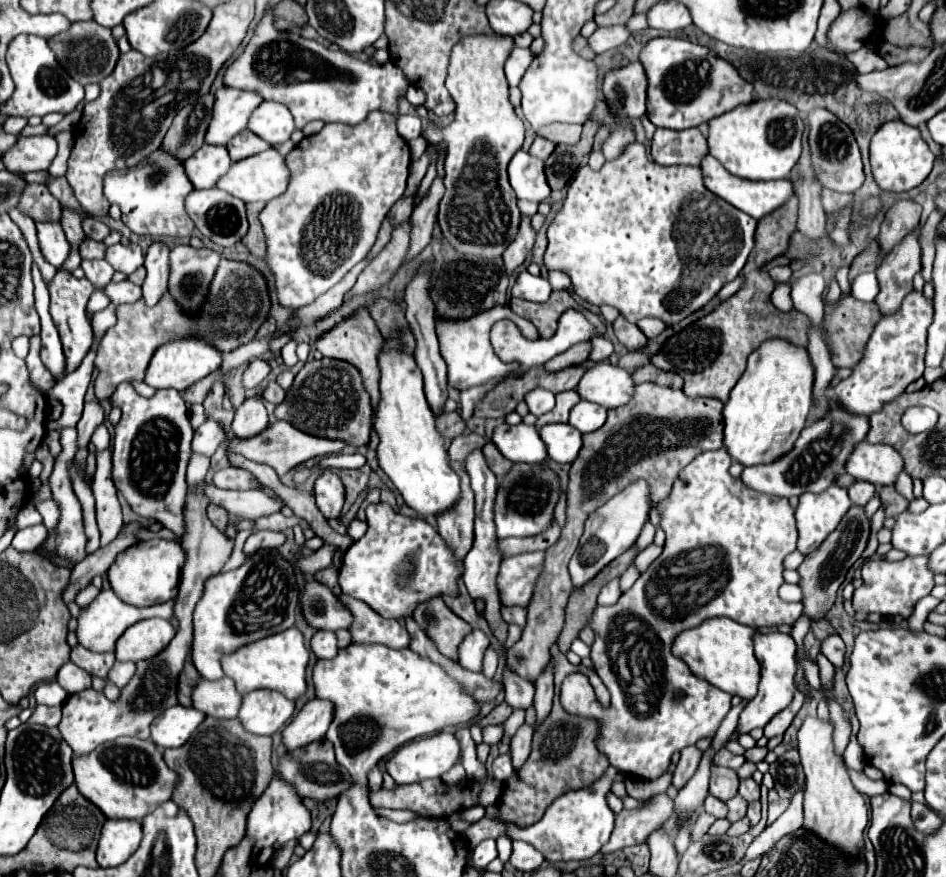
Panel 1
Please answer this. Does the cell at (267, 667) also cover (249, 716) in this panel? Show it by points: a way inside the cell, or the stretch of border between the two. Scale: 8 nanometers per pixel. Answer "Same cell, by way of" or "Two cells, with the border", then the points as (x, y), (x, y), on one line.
Two cells, with the border (243, 695), (249, 694), (254, 690), (277, 690), (278, 692), (284, 694), (286, 698), (295, 701)

